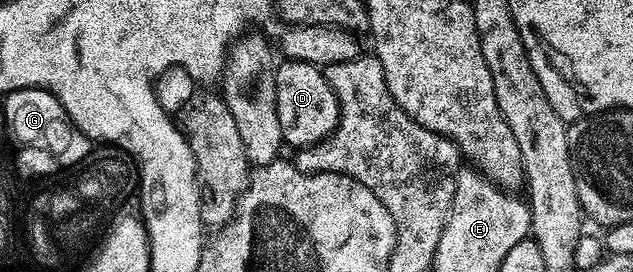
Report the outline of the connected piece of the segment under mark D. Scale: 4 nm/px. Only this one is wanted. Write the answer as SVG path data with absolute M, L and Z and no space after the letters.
M283 59L273 69L272 79L276 86L276 114L280 114L282 139L289 147L291 144L291 149L307 148L330 136L338 124L338 99L319 65Z

